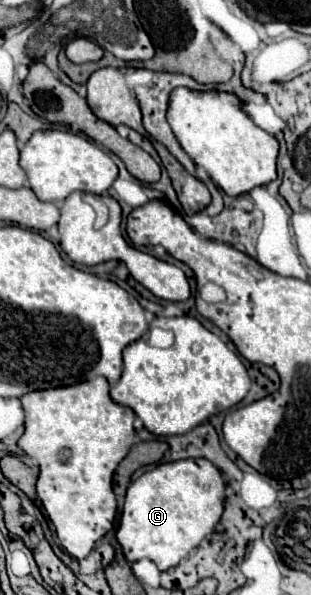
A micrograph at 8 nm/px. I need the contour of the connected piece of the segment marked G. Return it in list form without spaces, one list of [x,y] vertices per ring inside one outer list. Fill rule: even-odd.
[[[176,460],[158,464],[156,468],[144,472],[140,478],[136,478],[126,492],[126,502],[122,508],[120,526],[116,532],[116,538],[124,550],[124,556],[130,562],[136,562],[140,558],[152,560],[160,570],[168,570],[176,566],[184,556],[188,556],[210,532],[214,532],[216,524],[220,522],[220,516],[224,512],[224,478],[210,460]]]

